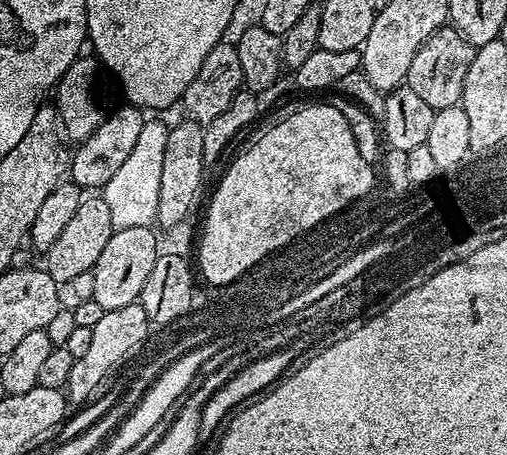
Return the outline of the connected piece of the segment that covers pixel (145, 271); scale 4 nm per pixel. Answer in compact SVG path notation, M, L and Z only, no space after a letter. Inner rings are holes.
M153 226L113 231L111 240L107 240L99 260L95 260L92 268L95 276L95 296L92 305L98 306L98 311L127 308L140 299L143 284L147 284L147 279L151 276L151 268L155 268L155 260L159 253L156 232L158 233Z

